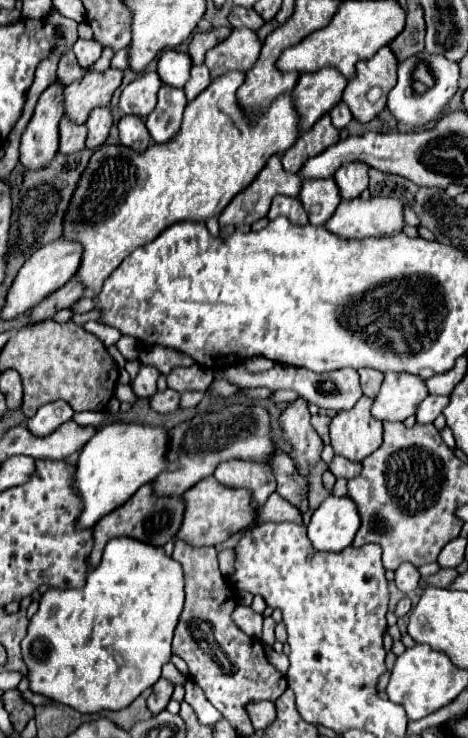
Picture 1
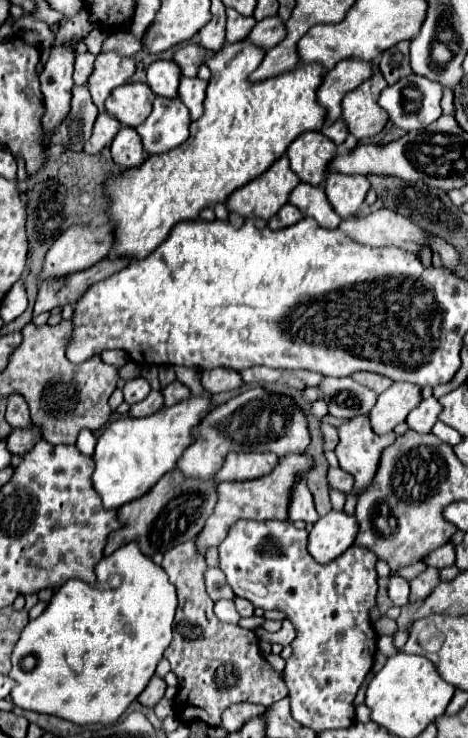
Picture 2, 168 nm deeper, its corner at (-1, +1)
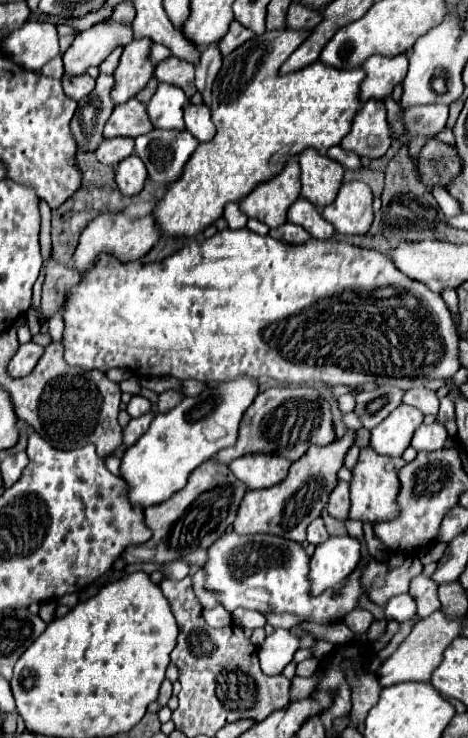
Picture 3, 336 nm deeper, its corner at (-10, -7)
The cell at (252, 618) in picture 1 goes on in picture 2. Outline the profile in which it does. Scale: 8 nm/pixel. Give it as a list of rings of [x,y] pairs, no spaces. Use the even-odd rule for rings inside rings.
[[[221,599],[221,601],[215,603],[215,615],[217,615],[221,621],[233,623],[233,625],[237,625],[237,623],[241,621],[241,615],[237,613],[235,603],[233,603],[233,601],[225,601],[225,599]]]

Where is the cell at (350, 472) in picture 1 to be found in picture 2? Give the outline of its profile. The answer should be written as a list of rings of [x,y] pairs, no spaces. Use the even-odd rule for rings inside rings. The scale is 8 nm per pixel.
[[[329,467],[327,481],[329,481],[329,487],[339,489],[343,493],[351,493],[353,491],[353,475],[343,471],[341,467]]]

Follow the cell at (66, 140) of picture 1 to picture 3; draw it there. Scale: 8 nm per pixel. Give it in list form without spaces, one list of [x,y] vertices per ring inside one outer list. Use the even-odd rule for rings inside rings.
[[[100,73],[96,77],[94,91],[78,103],[70,129],[78,147],[84,151],[94,151],[104,141],[102,129],[114,109],[114,101],[110,99],[112,87],[114,87],[114,77]]]

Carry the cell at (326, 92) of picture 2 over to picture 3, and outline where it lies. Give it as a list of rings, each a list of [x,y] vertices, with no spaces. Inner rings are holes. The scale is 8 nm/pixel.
[[[374,55],[364,61],[362,65],[366,69],[366,79],[360,87],[360,101],[368,99],[384,99],[392,93],[392,89],[402,83],[408,71],[408,57],[396,55],[396,57],[384,57]]]

